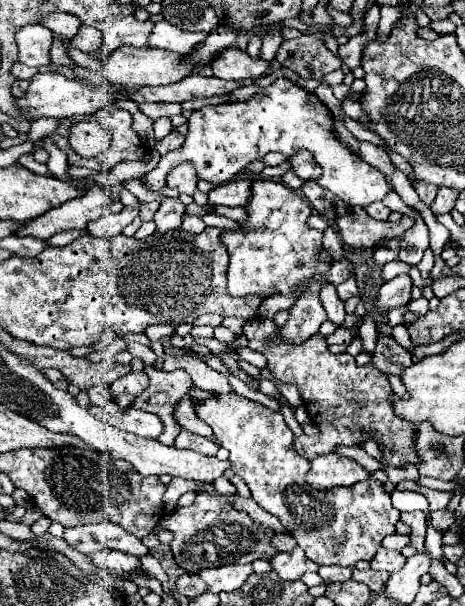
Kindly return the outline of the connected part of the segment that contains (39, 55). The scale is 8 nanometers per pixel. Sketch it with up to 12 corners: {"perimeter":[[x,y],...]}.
{"perimeter":[[37,23],[19,29],[19,61],[51,63],[53,33]]}

